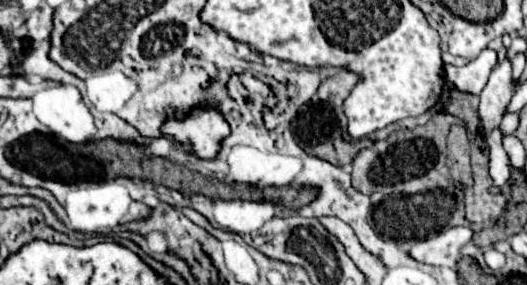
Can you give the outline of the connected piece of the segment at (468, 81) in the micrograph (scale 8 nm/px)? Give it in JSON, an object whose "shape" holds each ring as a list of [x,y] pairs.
{"shape":[[[483,49],[477,59],[473,59],[465,67],[453,67],[445,65],[445,75],[447,79],[459,89],[467,93],[481,93],[493,67],[497,65],[497,51],[493,49]]]}

